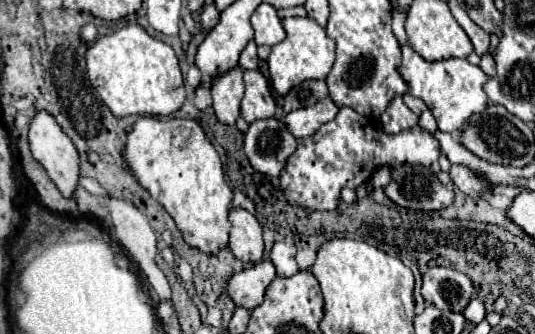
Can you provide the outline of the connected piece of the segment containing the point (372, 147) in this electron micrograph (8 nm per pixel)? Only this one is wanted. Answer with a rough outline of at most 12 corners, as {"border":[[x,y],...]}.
{"border":[[342,107],[280,173],[290,205],[334,211],[378,167],[438,157],[420,125],[390,135]]}

